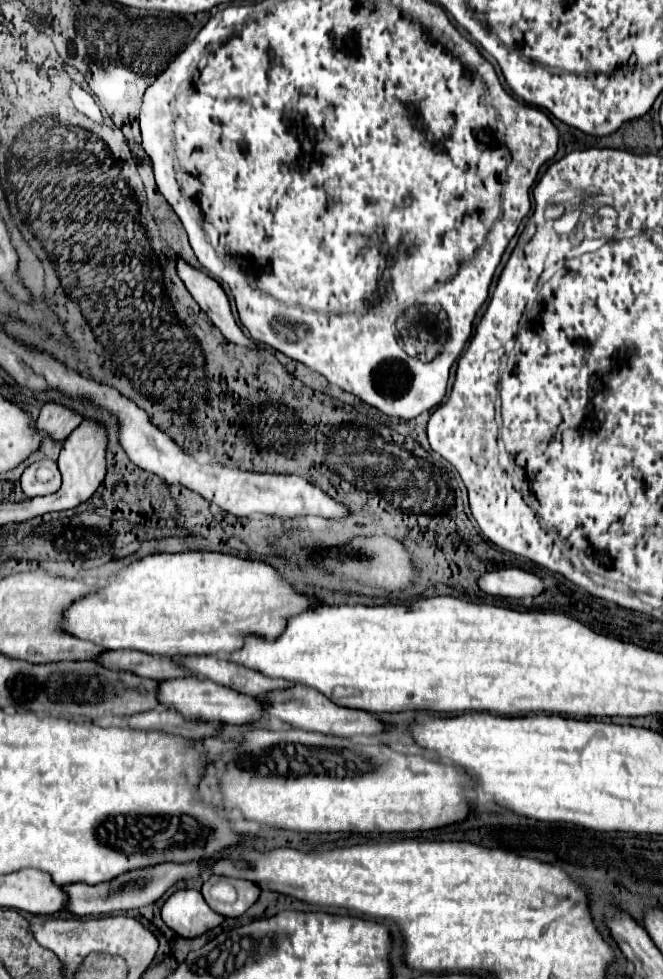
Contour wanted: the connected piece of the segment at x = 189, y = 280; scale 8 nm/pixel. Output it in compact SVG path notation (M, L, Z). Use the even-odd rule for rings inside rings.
M182 257L176 259L176 265L178 265L178 277L184 281L186 289L190 291L194 301L200 305L200 309L206 311L206 315L212 319L212 323L224 333L224 337L236 345L256 347L254 341L248 339L236 325L222 285L216 279L212 279L210 275L202 273L200 269L194 269L192 265L188 265Z

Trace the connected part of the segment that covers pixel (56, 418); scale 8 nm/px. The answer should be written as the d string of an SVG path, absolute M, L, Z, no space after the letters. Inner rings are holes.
M52 401L42 407L42 413L36 421L36 427L38 427L38 431L48 433L56 441L64 441L82 423L82 419L84 417L78 411L72 411L64 405Z

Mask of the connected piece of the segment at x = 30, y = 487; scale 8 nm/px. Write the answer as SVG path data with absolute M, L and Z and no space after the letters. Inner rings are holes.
M50 459L36 461L30 467L24 469L20 477L22 491L28 497L38 497L38 495L50 495L60 489L60 471L58 465Z

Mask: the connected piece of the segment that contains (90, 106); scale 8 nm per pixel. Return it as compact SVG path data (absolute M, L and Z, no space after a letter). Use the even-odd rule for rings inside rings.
M72 85L70 97L72 97L72 101L74 101L74 105L76 105L78 111L82 111L84 115L88 115L88 117L94 119L94 121L102 121L102 113L100 113L98 105L94 103L92 95L86 93L80 85Z

